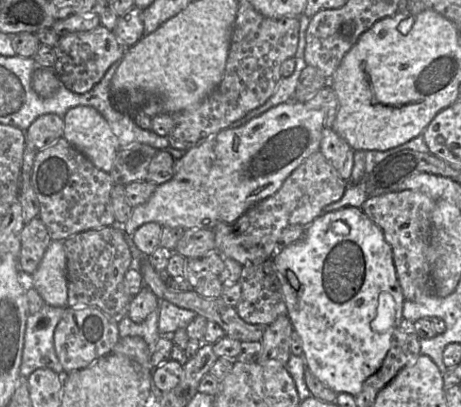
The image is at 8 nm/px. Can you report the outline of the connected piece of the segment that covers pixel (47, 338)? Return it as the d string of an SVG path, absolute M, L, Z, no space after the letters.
M44 306L26 320L20 375L28 377L36 369L48 368L65 377L54 348L54 331L65 308Z

